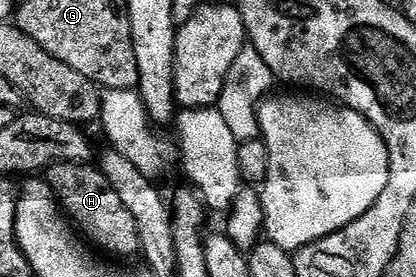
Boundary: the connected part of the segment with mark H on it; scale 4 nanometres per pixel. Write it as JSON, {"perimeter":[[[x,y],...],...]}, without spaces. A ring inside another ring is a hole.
{"perimeter":[[[52,164],[46,169],[46,179],[65,217],[93,249],[109,252],[112,256],[135,257],[139,253],[140,239],[134,217],[118,199],[118,194],[114,194],[114,186],[106,182],[99,167],[92,164]]]}

